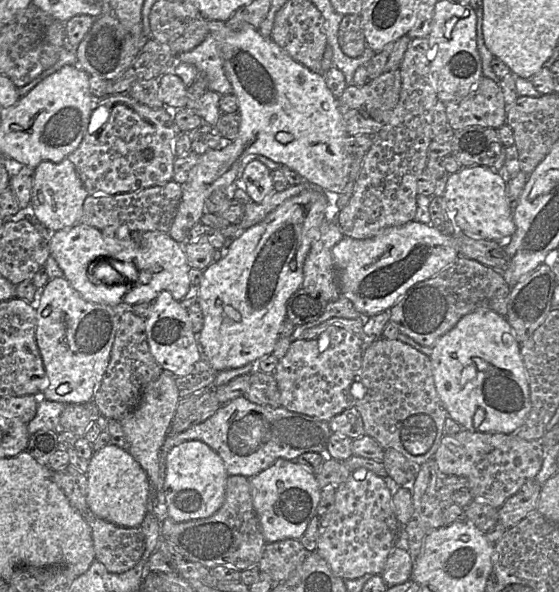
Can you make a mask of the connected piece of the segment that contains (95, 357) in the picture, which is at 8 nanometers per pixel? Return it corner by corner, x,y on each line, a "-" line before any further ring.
65,277
53,278
43,289
37,289
35,299
30,304
37,311
36,341
46,372
46,381
41,396
67,405
90,402
107,370
121,313
113,306
84,300

